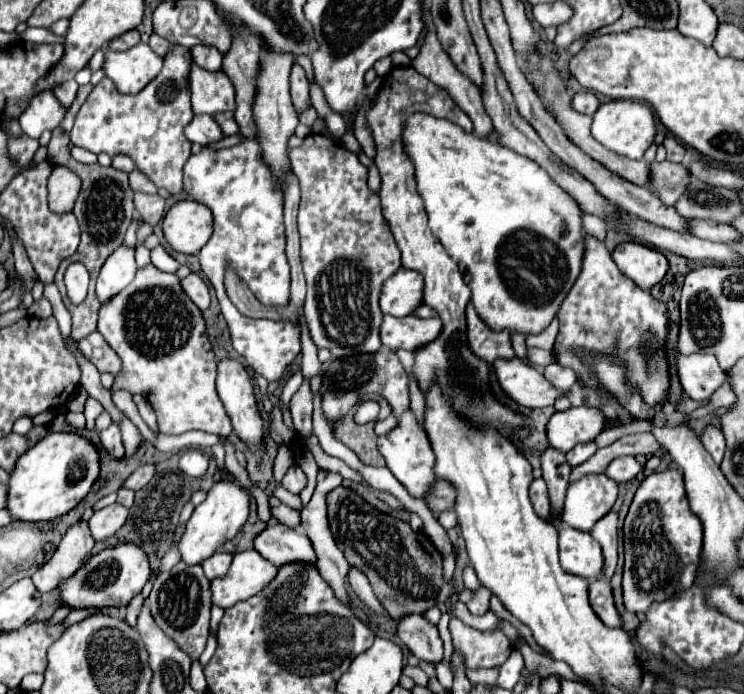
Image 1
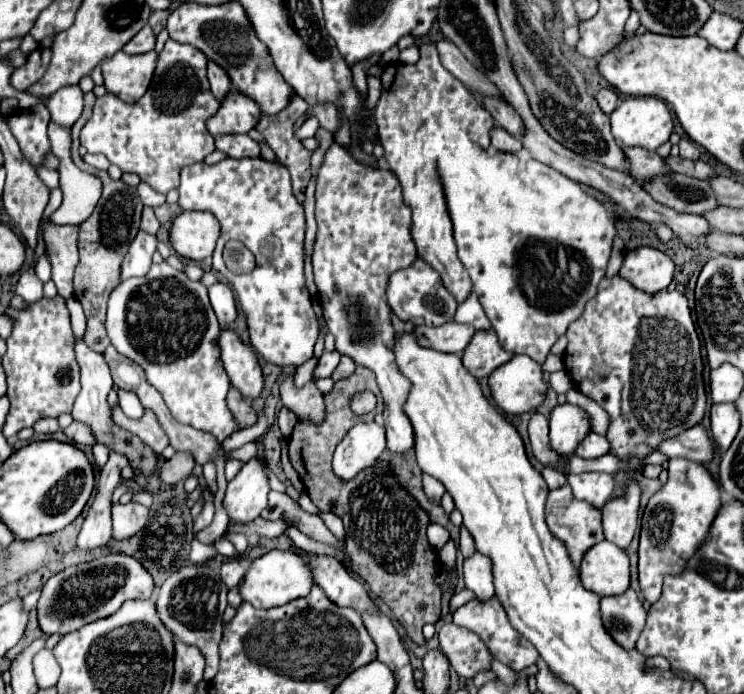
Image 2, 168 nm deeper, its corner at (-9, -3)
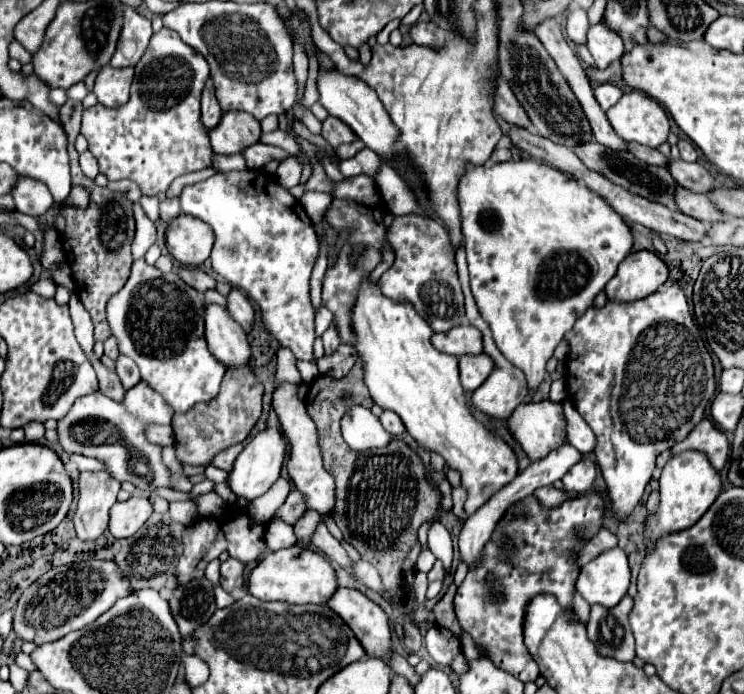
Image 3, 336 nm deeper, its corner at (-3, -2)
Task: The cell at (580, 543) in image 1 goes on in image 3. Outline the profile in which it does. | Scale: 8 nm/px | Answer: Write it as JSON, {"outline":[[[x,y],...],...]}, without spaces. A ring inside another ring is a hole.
{"outline":[[[613,547],[581,567],[577,591],[589,605],[599,603],[603,607],[615,607],[627,593],[629,579],[631,571],[627,565],[627,555],[623,549]]]}

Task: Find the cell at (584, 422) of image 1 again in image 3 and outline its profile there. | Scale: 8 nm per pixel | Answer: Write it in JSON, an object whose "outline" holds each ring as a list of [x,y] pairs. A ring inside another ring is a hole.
{"outline":[[[549,399],[521,403],[509,419],[509,429],[531,461],[567,443],[563,405]]]}

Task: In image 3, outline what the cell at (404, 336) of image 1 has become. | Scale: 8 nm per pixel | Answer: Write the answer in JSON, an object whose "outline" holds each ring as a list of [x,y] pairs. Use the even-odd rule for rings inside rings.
{"outline":[[[459,325],[459,327],[453,327],[451,331],[439,335],[435,333],[431,337],[431,343],[437,351],[441,353],[449,353],[449,355],[455,355],[455,357],[461,357],[465,353],[481,353],[483,351],[483,345],[481,345],[481,333],[479,329],[471,327],[471,325]]]}

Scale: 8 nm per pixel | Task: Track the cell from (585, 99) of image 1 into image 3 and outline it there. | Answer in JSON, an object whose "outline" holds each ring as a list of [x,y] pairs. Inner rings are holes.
{"outline":[[[599,85],[595,87],[595,99],[599,101],[601,109],[607,111],[613,103],[617,103],[617,99],[623,95],[623,91],[615,85]]]}

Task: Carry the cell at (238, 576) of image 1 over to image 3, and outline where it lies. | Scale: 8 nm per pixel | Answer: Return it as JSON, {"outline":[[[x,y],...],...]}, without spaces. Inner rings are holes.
{"outline":[[[293,545],[287,549],[279,549],[275,553],[265,555],[257,567],[249,573],[247,579],[247,589],[253,597],[261,601],[287,601],[287,603],[327,603],[327,599],[335,593],[337,589],[337,579],[335,571],[331,569],[329,561],[311,551],[305,545]]]}

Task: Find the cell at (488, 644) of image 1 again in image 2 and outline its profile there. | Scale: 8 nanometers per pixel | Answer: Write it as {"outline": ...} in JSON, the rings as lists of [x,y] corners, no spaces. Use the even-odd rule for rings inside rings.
{"outline":[[[447,622],[439,630],[439,646],[449,658],[451,668],[463,678],[471,678],[479,670],[489,670],[493,660],[493,656],[485,652],[485,646],[481,640],[477,640],[477,636],[473,636],[473,632],[453,622]]]}

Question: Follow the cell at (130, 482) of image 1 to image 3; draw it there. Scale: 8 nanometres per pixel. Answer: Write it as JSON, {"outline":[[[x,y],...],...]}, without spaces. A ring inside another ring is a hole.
{"outline":[[[251,367],[227,369],[221,381],[221,391],[215,399],[199,403],[189,413],[177,413],[173,417],[175,447],[183,447],[177,449],[177,459],[187,465],[209,465],[217,451],[243,443],[261,417],[261,397],[263,385],[257,381]]]}

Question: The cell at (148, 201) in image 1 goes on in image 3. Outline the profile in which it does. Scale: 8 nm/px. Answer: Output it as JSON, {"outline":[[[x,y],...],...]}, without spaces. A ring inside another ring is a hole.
{"outline":[[[165,199],[159,203],[159,219],[161,221],[171,221],[181,213],[179,209],[179,199]]]}

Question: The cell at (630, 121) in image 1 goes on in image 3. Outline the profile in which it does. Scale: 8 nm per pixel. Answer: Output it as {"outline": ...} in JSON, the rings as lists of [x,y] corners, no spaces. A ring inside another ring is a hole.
{"outline":[[[625,93],[609,111],[607,119],[615,133],[627,143],[659,147],[669,135],[665,109],[643,93]]]}

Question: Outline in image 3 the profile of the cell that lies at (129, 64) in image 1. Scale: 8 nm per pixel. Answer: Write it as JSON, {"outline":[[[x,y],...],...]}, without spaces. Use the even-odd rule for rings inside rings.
{"outline":[[[103,67],[95,79],[95,95],[99,103],[105,107],[121,107],[129,99],[129,89],[131,89],[131,79],[135,75],[133,67]]]}

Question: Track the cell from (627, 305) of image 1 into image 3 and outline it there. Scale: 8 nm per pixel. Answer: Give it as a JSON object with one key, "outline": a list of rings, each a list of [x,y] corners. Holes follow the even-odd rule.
{"outline":[[[679,287],[659,289],[639,301],[607,301],[603,307],[589,307],[565,339],[569,343],[569,357],[565,359],[567,391],[575,409],[597,437],[595,459],[607,483],[607,511],[615,521],[623,523],[639,503],[655,469],[657,455],[683,441],[705,417],[705,407],[715,395],[713,361],[689,313],[687,297]]]}

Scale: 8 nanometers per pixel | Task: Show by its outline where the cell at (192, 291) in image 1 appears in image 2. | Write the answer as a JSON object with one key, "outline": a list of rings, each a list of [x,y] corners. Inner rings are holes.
{"outline":[[[219,282],[215,286],[209,286],[209,298],[221,328],[231,326],[237,320],[237,302],[233,290],[227,284]]]}

